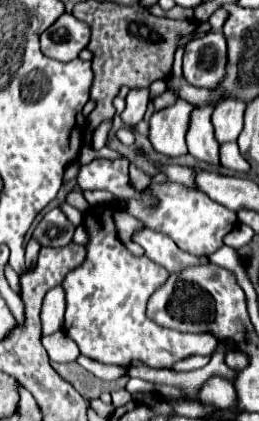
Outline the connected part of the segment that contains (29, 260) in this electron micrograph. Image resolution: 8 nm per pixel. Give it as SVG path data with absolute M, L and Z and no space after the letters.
M31 239L31 241L27 243L27 247L25 247L25 265L27 265L27 269L29 269L31 265L35 265L37 253L39 253L39 243L37 243L35 239Z

